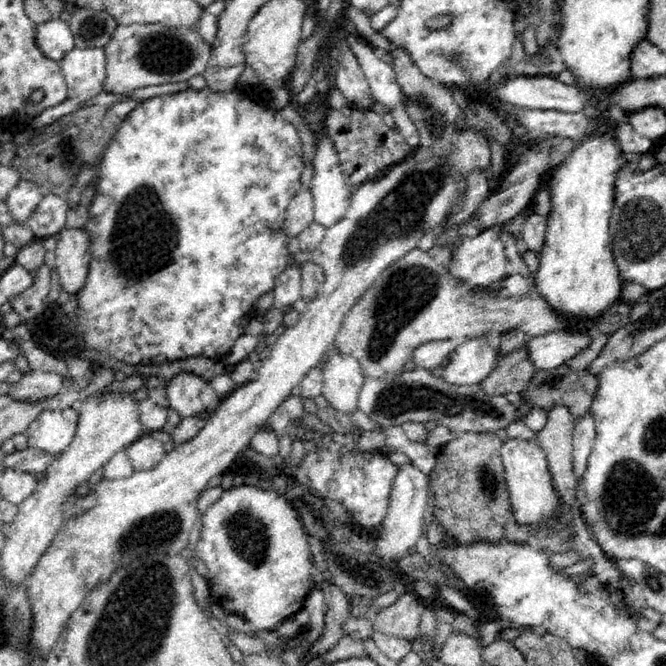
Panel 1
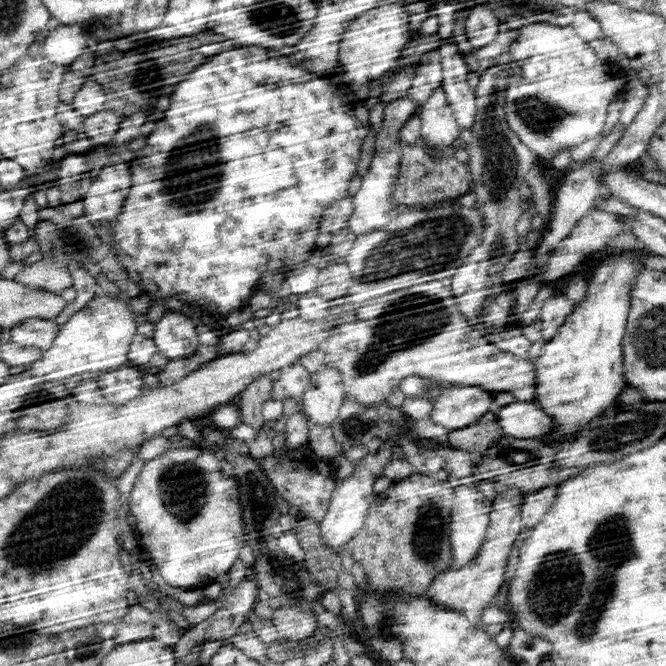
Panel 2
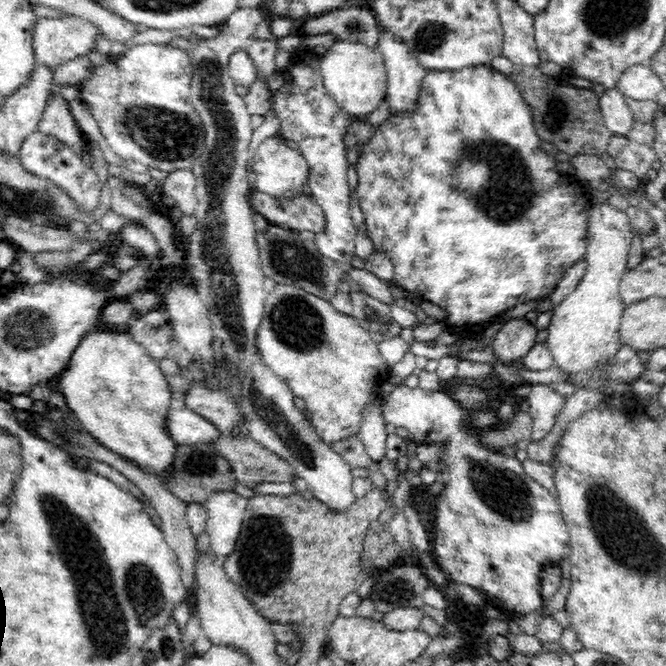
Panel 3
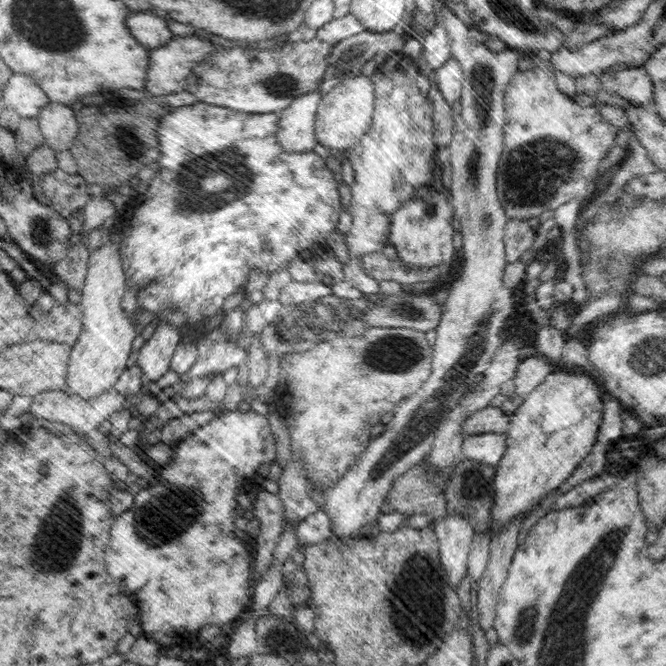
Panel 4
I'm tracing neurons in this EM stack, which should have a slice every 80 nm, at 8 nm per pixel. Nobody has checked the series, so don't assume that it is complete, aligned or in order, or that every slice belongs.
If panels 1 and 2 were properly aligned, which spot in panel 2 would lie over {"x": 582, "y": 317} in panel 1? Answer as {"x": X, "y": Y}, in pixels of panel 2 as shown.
{"x": 573, "y": 402}

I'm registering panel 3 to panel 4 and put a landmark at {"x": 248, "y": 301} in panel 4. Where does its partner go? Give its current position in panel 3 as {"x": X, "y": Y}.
{"x": 428, "y": 313}

